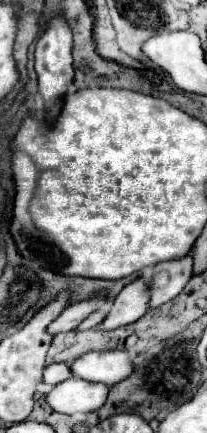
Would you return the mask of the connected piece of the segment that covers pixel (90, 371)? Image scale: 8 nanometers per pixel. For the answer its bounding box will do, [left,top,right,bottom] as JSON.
[70,350,130,386]

